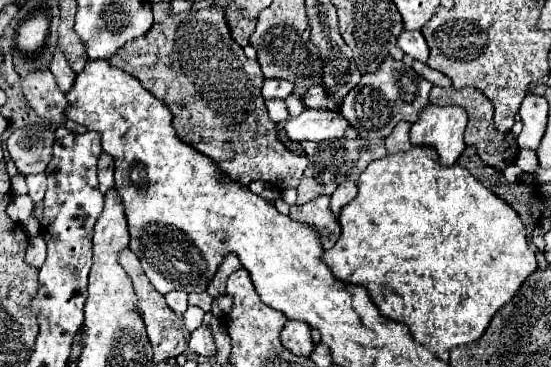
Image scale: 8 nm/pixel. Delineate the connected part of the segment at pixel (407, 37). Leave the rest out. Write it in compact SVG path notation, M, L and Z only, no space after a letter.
M402 31L398 39L398 47L412 59L418 59L422 63L426 63L428 59L428 45L422 31Z

